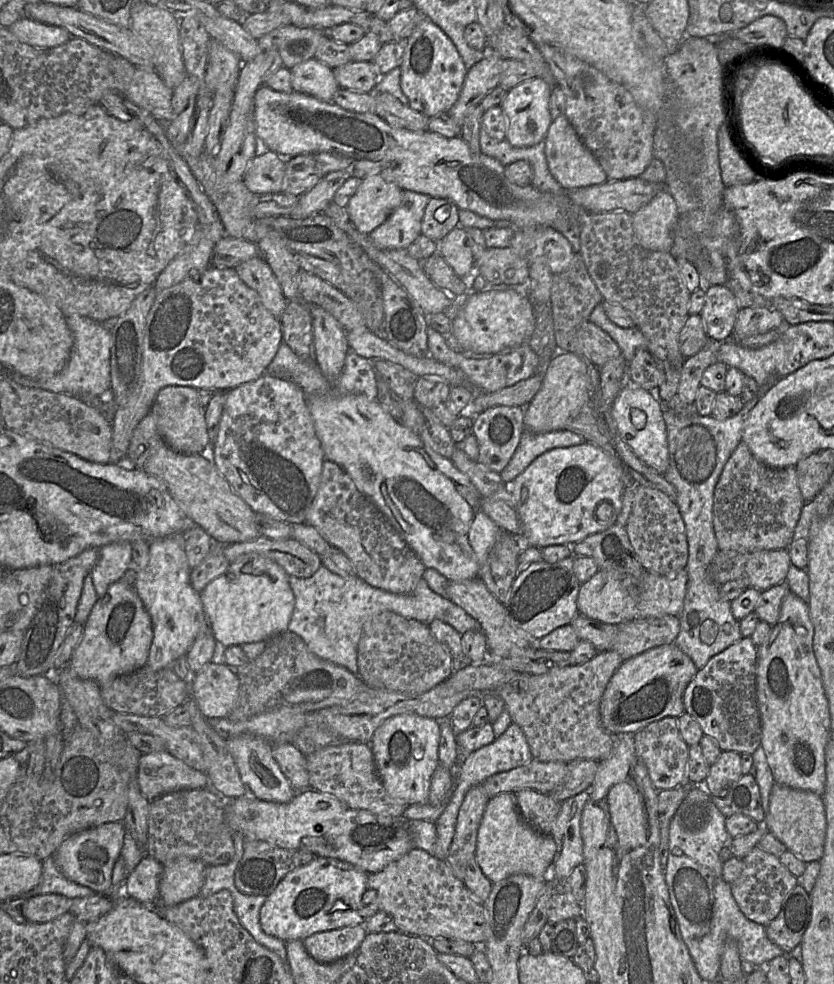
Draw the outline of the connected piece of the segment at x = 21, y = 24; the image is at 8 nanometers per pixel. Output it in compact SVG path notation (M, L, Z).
M21 17L8 29L19 41L39 49L58 47L72 38L63 27L47 25L26 17Z

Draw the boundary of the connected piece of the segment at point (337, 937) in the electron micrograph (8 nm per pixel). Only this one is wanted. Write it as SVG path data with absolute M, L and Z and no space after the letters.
M354 925L318 932L302 942L313 959L329 964L352 954L361 945L367 933L364 925Z

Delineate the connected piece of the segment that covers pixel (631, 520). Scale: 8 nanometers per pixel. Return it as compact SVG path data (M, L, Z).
M637 485L625 530L630 544L646 571L674 576L686 567L688 542L685 523L675 501L662 491Z

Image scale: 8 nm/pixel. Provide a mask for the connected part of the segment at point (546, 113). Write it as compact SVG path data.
M532 78L510 89L499 105L507 119L506 140L514 147L533 146L547 134L552 122L549 109L552 84L542 78Z

